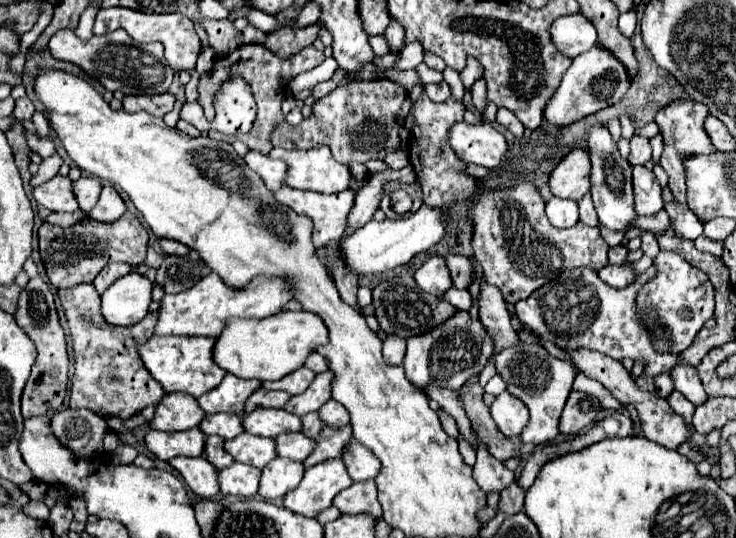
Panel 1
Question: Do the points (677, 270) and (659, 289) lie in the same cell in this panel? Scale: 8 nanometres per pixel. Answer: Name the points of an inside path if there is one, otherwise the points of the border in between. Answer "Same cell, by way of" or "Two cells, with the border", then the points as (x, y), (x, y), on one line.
Same cell, by way of (665, 287)

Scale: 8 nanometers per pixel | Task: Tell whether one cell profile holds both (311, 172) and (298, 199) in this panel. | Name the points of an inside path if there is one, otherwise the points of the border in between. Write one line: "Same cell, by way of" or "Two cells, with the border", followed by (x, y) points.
Two cells, with the border (287, 185), (290, 188), (295, 188), (298, 190), (307, 190), (329, 195), (339, 194), (340, 192), (349, 190)

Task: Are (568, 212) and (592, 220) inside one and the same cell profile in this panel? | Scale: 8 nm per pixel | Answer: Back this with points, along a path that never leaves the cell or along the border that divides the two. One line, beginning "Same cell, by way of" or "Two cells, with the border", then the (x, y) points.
Two cells, with the border (578, 203), (580, 222)

